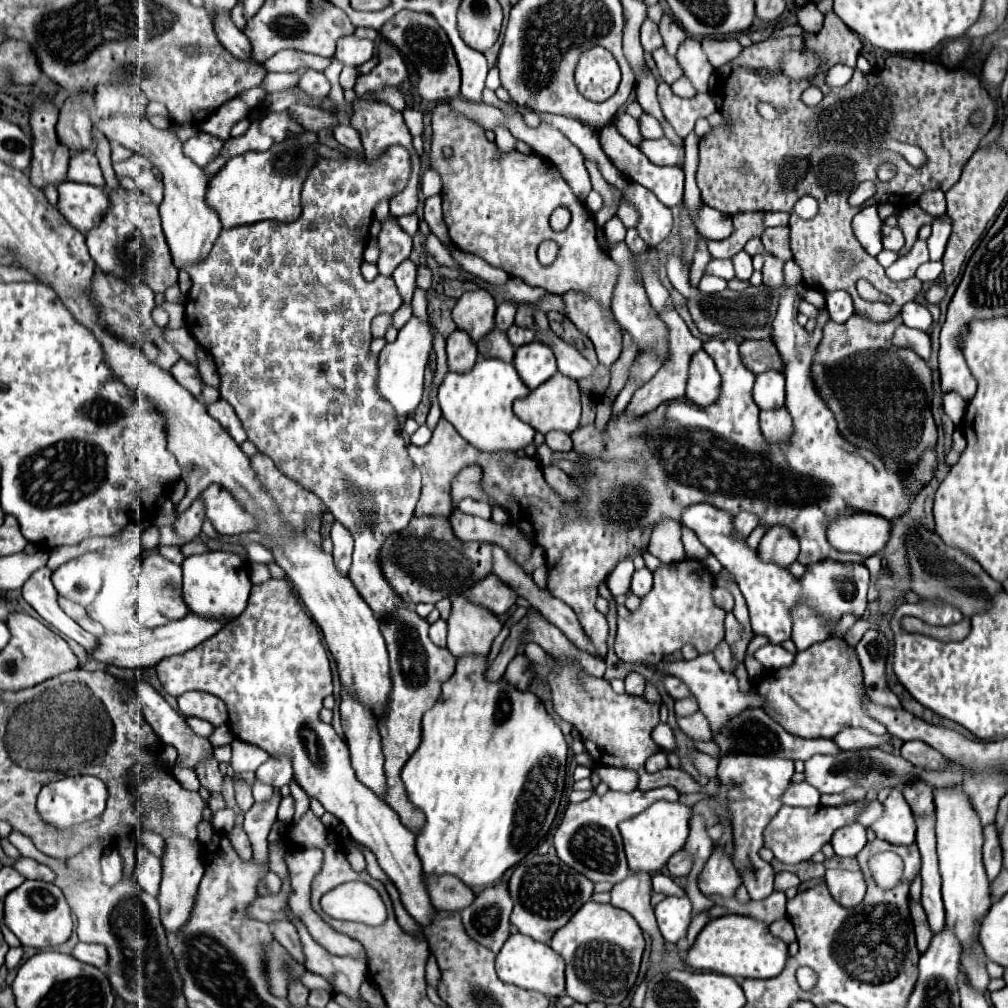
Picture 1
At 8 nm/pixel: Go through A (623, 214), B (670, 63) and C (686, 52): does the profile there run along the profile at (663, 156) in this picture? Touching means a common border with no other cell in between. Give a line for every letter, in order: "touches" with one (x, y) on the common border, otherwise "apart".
A: apart
B: apart
C: apart

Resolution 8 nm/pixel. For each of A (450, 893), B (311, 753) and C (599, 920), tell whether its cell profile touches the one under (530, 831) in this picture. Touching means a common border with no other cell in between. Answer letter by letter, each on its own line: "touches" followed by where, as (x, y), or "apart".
A: touches (451, 875)
B: touches (417, 853)
C: apart

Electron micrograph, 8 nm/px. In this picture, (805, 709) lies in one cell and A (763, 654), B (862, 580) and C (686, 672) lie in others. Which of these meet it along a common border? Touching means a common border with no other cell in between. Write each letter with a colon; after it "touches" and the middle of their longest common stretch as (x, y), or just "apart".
A: touches (782, 667)
B: touches (813, 644)
C: touches (761, 696)

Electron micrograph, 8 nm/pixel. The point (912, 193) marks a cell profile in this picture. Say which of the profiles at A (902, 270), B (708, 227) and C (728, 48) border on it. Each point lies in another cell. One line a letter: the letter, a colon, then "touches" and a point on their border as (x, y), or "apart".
A: touches (896, 280)
B: touches (716, 210)
C: touches (732, 60)

